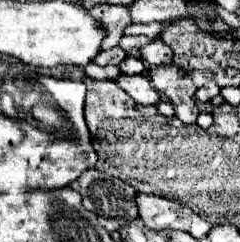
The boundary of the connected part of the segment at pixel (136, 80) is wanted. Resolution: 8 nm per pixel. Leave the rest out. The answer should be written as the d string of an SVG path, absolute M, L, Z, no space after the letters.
M120 73L114 79L134 101L142 105L156 105L158 103L158 93L150 85L150 79L146 75L124 75Z

